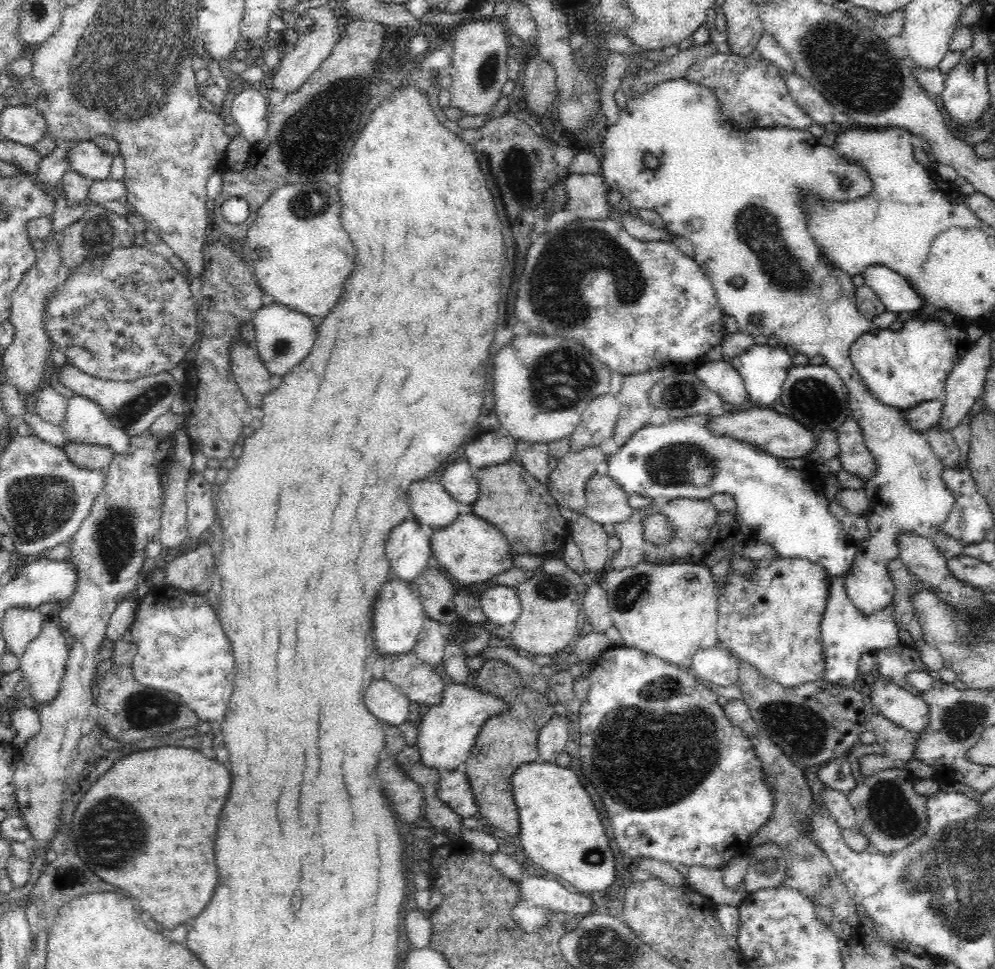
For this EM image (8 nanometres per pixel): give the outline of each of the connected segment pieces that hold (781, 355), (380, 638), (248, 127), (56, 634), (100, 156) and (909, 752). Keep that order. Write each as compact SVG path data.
M754 344L741 355L732 357L730 365L741 374L740 377L744 381L744 387L748 392L752 405L772 407L778 402L778 396L782 392L787 372L792 367L792 351L784 348L784 346L773 347L766 344Z
M391 576L380 588L378 599L373 607L374 644L379 654L406 654L416 646L421 628L426 619L421 602L416 599L409 583Z
M246 82L244 87L235 89L231 113L234 123L240 128L241 134L255 147L268 130L267 99L264 94L252 87L252 82Z
M46 619L44 624L42 624L40 634L32 640L26 647L24 654L19 657L19 668L20 672L22 672L21 678L26 680L27 686L30 688L30 696L34 698L38 707L46 704L46 702L49 704L56 698L64 676L69 646L66 645L66 636L61 628L62 625L58 622L56 624L56 622L47 621Z
M80 141L67 150L70 168L92 182L109 178L113 158L94 141Z
M876 711L868 717L868 730L876 735L876 743L883 753L860 758L858 770L862 775L873 775L886 769L902 769L914 759L917 737L904 727L892 723Z

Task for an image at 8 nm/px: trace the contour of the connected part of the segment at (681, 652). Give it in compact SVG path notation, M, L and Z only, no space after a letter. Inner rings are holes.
M640 562L633 567L612 570L596 577L604 588L613 625L620 631L626 647L660 657L678 667L690 669L698 650L717 646L718 591L710 569L704 564Z

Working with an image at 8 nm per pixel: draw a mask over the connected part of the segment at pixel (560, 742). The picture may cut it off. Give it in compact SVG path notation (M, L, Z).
M554 714L540 729L538 735L538 753L546 763L554 762L558 754L565 751L567 742L571 740L568 733L566 716Z

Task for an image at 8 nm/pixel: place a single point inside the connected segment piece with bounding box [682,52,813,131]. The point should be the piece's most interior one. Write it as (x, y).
(752, 94)

